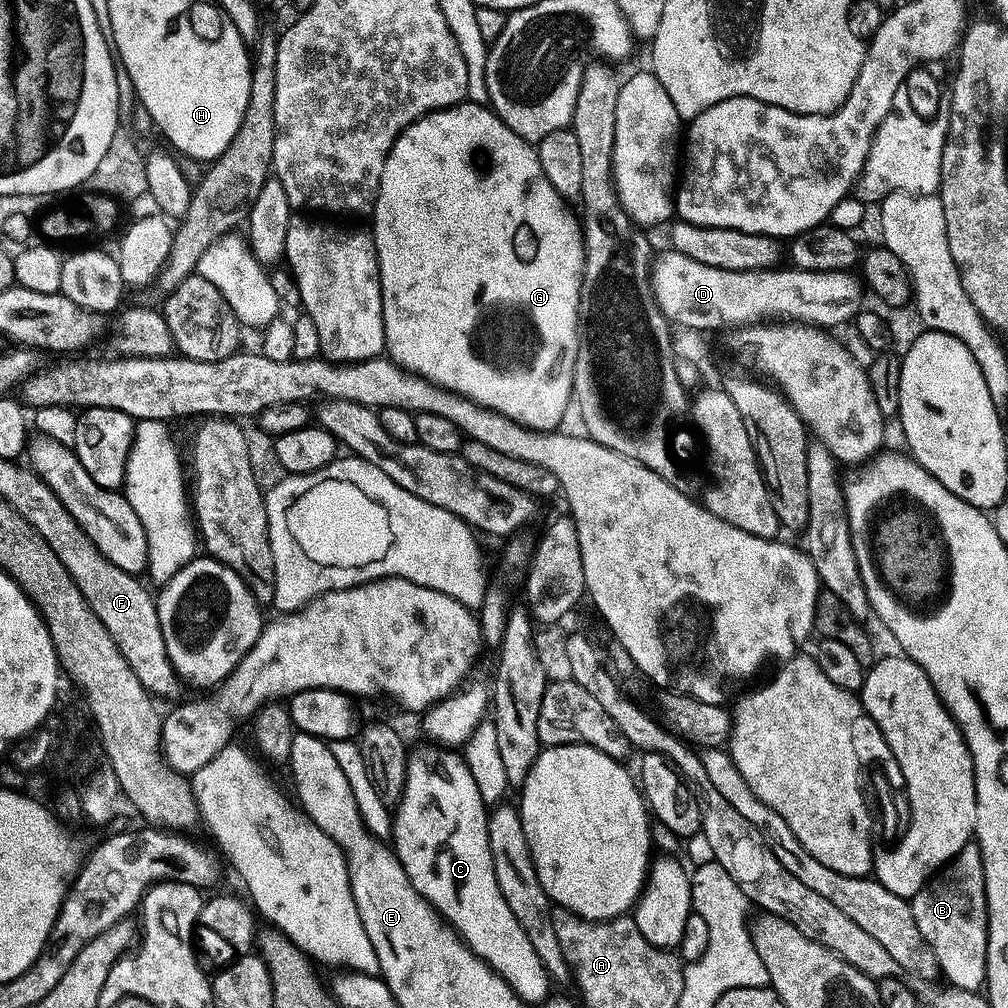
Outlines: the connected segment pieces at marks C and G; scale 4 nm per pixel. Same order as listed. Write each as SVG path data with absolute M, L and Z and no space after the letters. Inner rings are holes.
M427 746L421 752L413 751L408 762L404 795L394 808L391 843L396 857L402 862L414 890L432 903L437 912L451 924L465 946L478 958L487 962L501 978L509 984L525 1005L543 1005L554 992L554 981L548 975L533 943L514 918L498 886L494 872L494 860L490 852L488 837L489 805L484 804L478 785L470 774L465 757L456 750L445 750L439 746Z
M465 102L456 108L443 108L440 112L431 112L428 116L423 116L418 122L409 126L398 138L394 150L388 155L386 170L382 174L382 186L376 199L376 232L374 239L376 242L376 253L380 259L380 289L384 299L384 333L386 334L386 352L391 361L405 371L412 373L413 376L421 376L424 380L437 384L440 388L445 388L447 392L456 392L459 396L464 396L484 408L489 408L492 412L510 418L514 423L521 424L523 428L528 428L532 432L556 432L559 424L563 422L564 415L568 412L568 407L573 407L574 393L576 391L576 359L580 353L580 342L582 339L582 297L584 295L584 234L582 224L579 219L572 217L572 212L568 208L563 196L554 190L550 178L546 178L546 170L542 170L540 153L527 140L523 140L514 130L506 127L500 117L492 111L491 107Z

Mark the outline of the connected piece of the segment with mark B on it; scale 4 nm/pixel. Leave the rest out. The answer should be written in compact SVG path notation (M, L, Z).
M979 843L964 847L910 903L914 922L936 955L947 983L967 992L980 992L988 978L988 892Z

